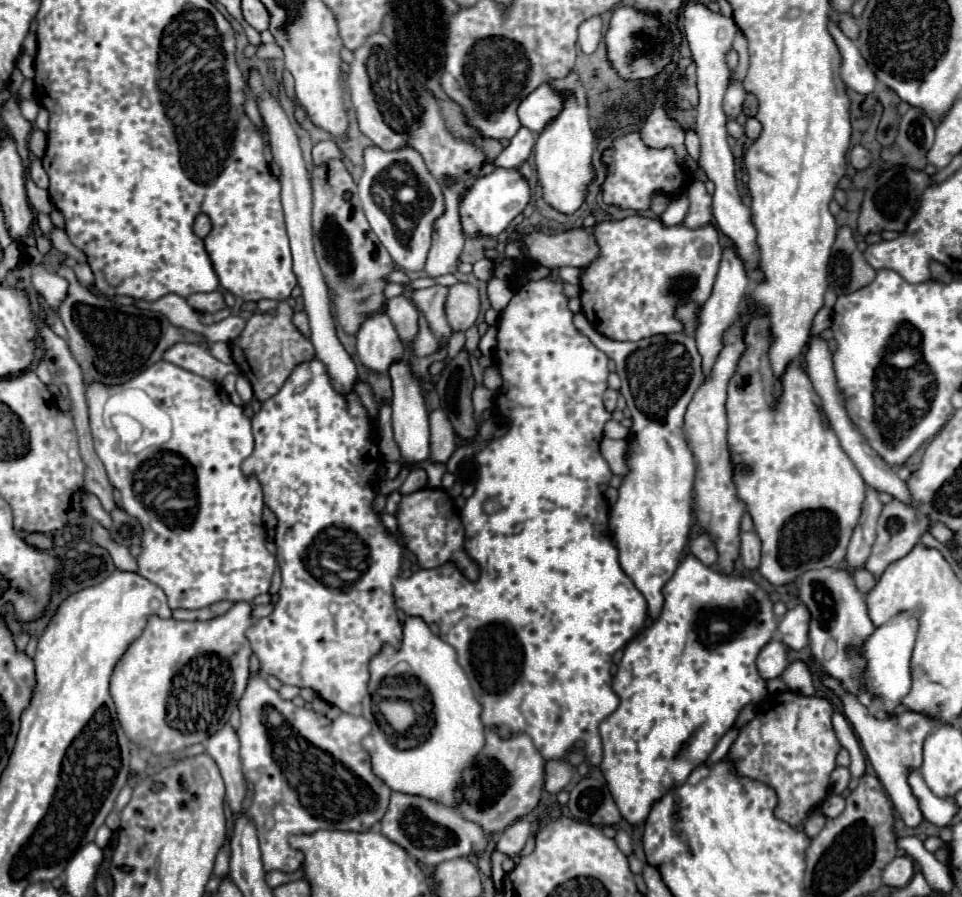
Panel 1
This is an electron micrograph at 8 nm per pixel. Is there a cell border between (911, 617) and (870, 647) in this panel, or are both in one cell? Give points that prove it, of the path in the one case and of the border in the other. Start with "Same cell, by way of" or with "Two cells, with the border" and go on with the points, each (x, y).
Same cell, by way of (896, 643)

